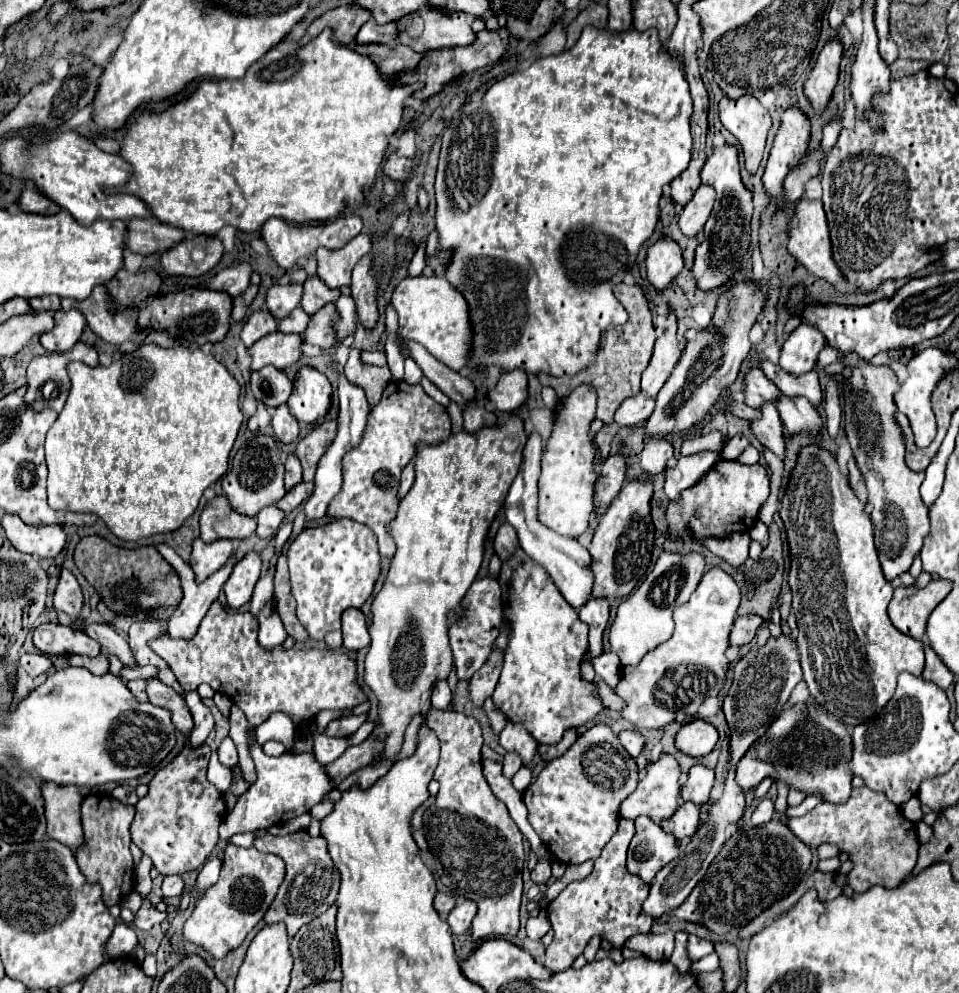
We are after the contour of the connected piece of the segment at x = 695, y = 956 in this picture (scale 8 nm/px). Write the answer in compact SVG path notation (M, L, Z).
M696 935L688 937L688 955L690 955L690 961L698 961L698 959L702 959L704 955L708 955L712 951L714 951L714 947L712 947L710 941L700 939Z

